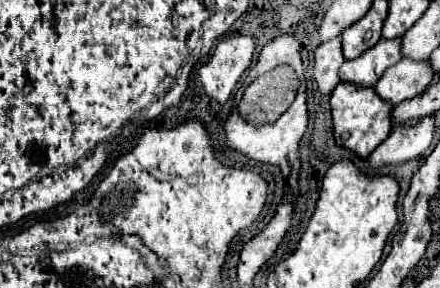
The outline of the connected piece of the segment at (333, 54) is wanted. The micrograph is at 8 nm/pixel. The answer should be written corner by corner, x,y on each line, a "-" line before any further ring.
340,36
324,42
316,48
314,52
314,74
312,78
318,84
320,94
332,94
332,90
338,86
340,78
338,78
338,66
344,62
342,58
342,42

